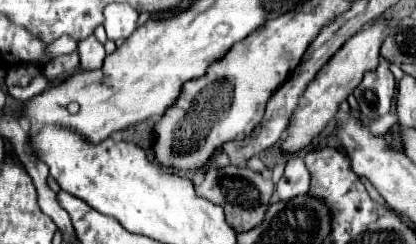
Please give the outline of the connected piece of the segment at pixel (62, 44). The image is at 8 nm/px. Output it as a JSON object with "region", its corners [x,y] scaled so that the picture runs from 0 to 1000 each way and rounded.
{"region":[[[166,143],[156,152],[142,152],[127,184],[123,184],[123,217],[137,234],[137,225],[156,225],[156,217],[175,217],[185,201],[185,168],[180,160],[166,160]]]}

